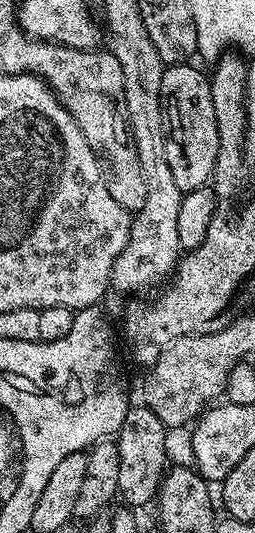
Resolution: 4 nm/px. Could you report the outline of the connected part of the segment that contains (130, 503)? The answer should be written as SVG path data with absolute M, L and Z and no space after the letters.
M144 404L130 405L127 416L123 416L123 424L115 435L119 448L119 488L120 501L126 507L138 508L154 501L157 497L161 481L167 471L165 464L165 434L167 428L151 408Z

